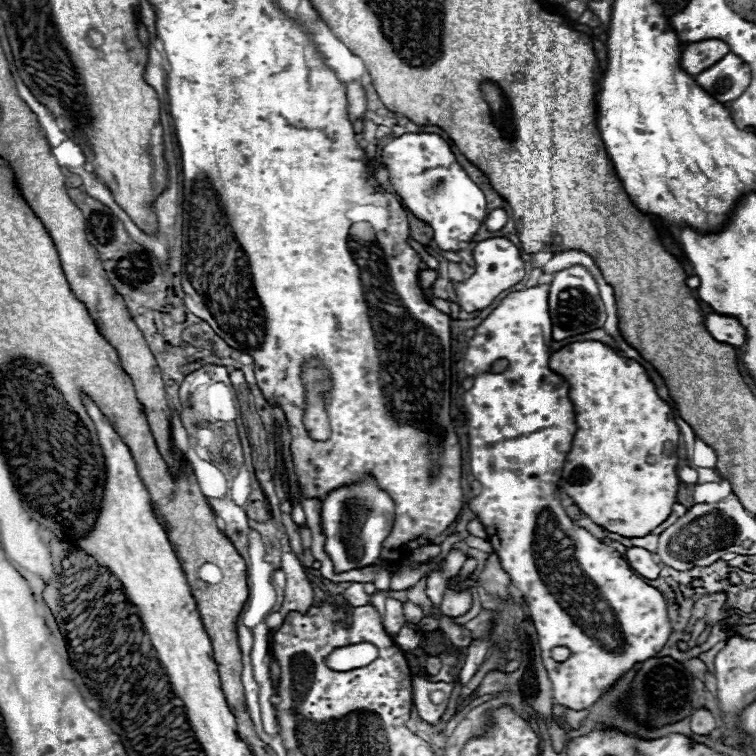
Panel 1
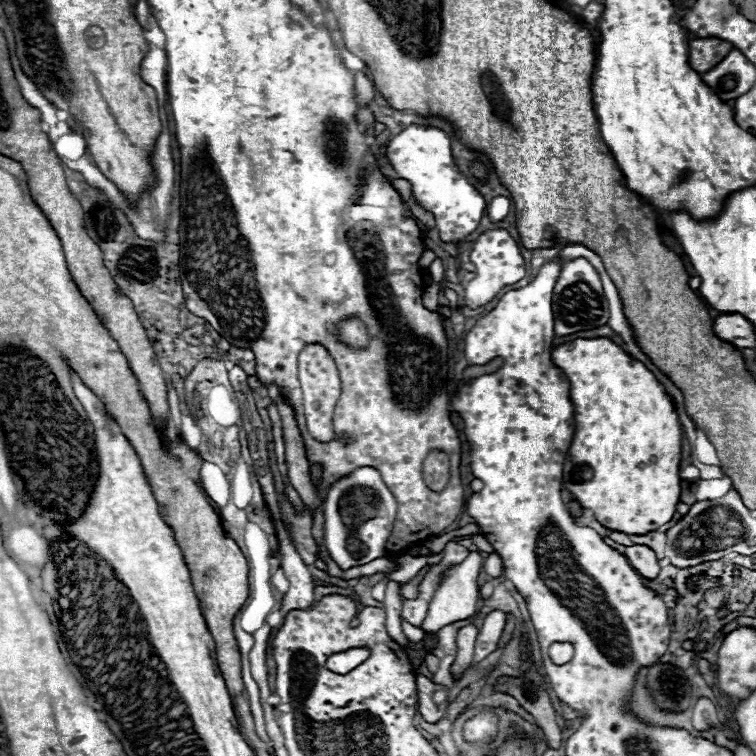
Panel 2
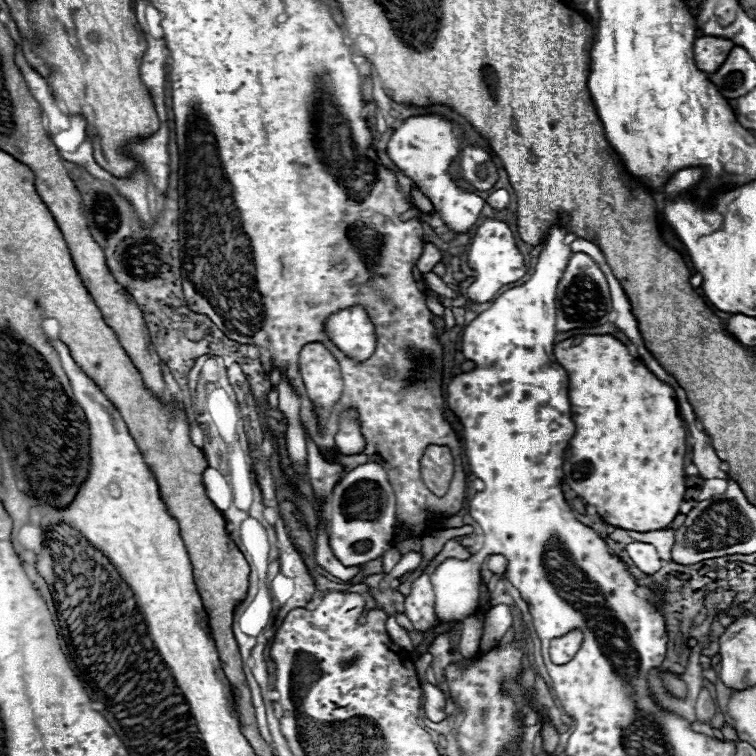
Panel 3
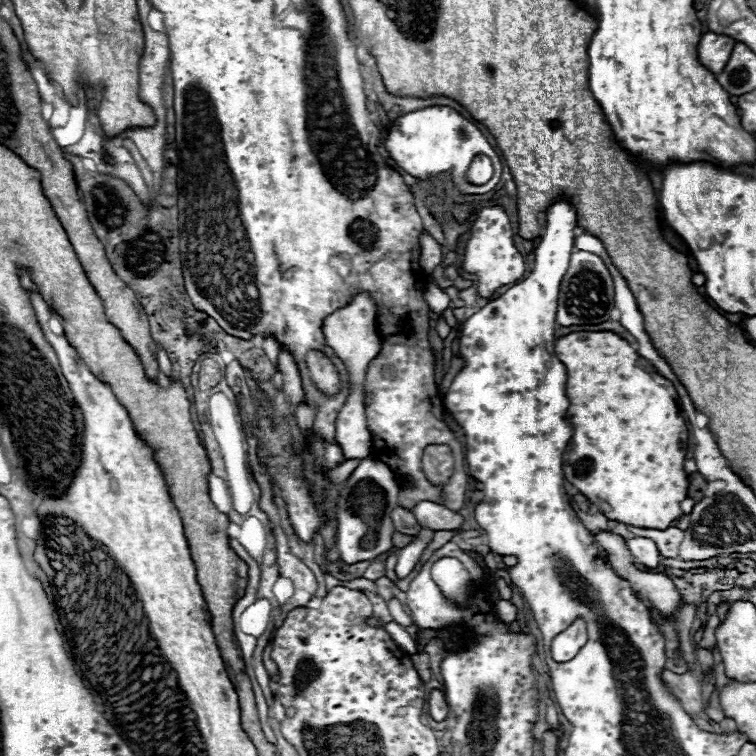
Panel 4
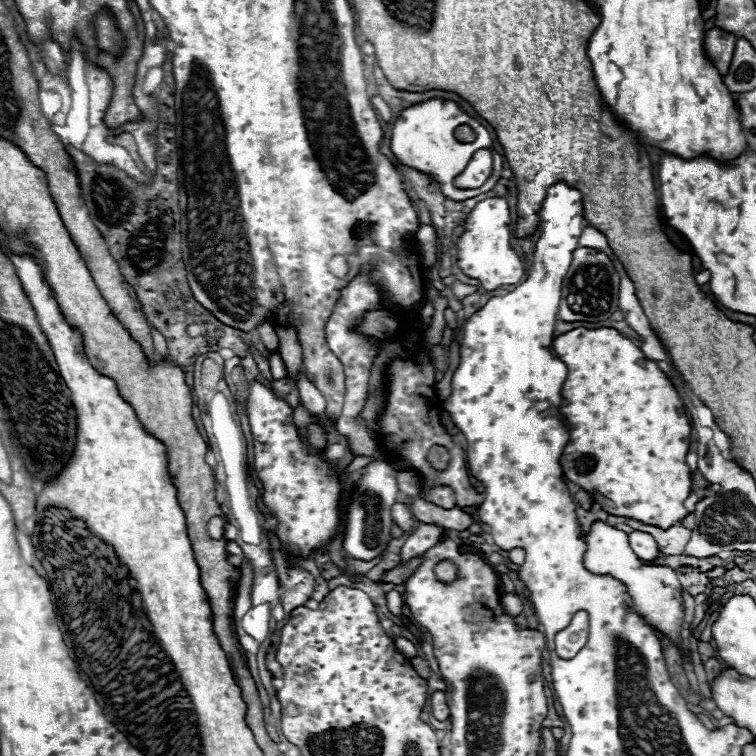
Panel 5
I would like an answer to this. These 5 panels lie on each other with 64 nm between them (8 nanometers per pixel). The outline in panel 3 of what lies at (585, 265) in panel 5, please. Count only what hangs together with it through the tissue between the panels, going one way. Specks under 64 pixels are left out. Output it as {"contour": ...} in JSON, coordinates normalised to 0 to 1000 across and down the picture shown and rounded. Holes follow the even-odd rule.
{"contour":[[[770,333],[757,336],[751,344],[751,354],[746,357],[741,376],[735,381],[735,437],[751,439],[759,434],[786,434],[807,426],[810,402],[802,368],[796,357],[786,349],[786,344]]]}

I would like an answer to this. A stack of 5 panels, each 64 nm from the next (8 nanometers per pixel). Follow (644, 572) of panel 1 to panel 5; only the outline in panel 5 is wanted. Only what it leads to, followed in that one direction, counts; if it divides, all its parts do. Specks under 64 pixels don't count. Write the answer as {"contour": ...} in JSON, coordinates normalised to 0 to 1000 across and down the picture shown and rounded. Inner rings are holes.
{"contour":[[[839,701],[836,706],[831,706],[831,717],[833,717],[833,725],[841,730],[841,735],[847,735],[847,741],[852,741],[852,743],[862,743],[873,733],[870,720],[860,706]]]}

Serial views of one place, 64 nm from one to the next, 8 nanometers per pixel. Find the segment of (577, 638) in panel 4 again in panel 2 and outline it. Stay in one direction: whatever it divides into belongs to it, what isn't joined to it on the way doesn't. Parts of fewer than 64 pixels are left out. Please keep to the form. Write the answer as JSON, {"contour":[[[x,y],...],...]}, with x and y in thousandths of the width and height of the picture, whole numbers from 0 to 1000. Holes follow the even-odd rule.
{"contour":[[[733,849],[728,854],[728,870],[733,878],[749,878],[757,870],[757,865],[759,865],[759,857],[751,849]]]}

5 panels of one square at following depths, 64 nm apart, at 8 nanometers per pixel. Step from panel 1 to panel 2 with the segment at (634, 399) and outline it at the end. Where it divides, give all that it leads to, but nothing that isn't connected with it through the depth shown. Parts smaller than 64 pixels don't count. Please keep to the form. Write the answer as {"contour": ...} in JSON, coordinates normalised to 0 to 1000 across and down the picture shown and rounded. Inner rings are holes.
{"contour":[[[765,447],[730,463],[730,479],[754,505],[754,529],[759,534],[762,571],[746,611],[746,646],[757,651],[770,672],[783,675],[786,685],[815,704],[857,706],[889,688],[899,664],[899,593],[902,563],[884,521],[865,495],[839,476],[804,447]]]}

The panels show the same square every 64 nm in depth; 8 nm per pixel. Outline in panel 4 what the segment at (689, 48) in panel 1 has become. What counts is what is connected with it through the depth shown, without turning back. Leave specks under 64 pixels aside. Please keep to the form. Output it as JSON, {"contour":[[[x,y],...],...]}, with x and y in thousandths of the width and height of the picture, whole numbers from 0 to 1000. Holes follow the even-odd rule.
{"contour":[[[944,42],[929,45],[926,58],[923,58],[926,82],[942,98],[952,98],[958,93],[963,77],[966,77],[966,71],[968,71],[971,58],[974,56],[966,48],[958,48],[958,45],[944,45]]]}

